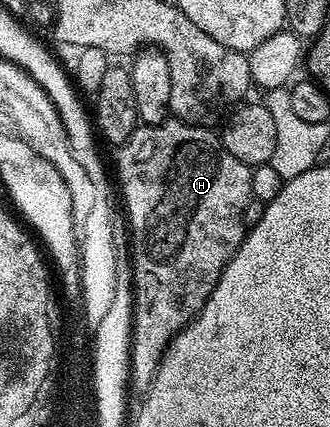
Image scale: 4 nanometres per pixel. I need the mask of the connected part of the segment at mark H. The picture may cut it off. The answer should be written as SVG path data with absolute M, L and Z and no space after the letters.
M167 121L153 125L139 125L134 130L127 143L121 144L118 155L118 179L122 182L122 199L126 202L126 215L130 218L130 243L134 246L134 271L133 280L133 336L130 345L130 379L139 389L150 386L154 379L154 373L166 346L171 339L190 322L191 318L198 314L200 308L206 304L212 289L218 284L222 276L222 270L228 265L228 261L234 256L238 246L244 238L244 226L242 227L242 214L250 203L250 194L254 191L254 183L250 180L251 168L228 153L222 145L222 140L217 134L213 135L205 126L191 125L179 121Z

